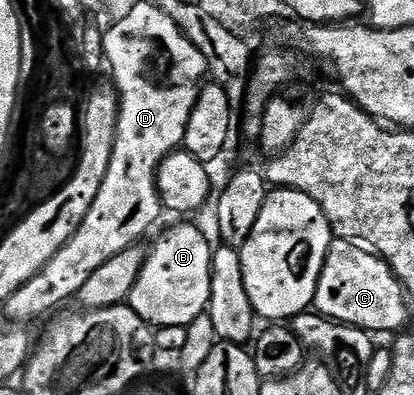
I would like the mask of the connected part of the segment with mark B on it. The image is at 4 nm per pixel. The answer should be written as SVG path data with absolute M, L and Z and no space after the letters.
M175 225L144 256L141 275L133 283L129 304L152 327L189 326L207 311L211 298L213 245L195 225Z

